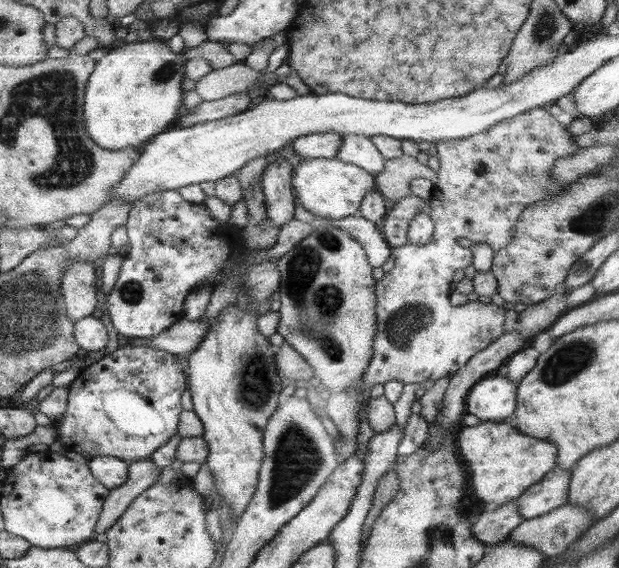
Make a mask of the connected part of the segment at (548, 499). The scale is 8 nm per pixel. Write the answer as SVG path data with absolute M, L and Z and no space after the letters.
M555 465L539 482L527 487L511 504L517 506L523 520L533 518L564 505L569 498L571 469Z

